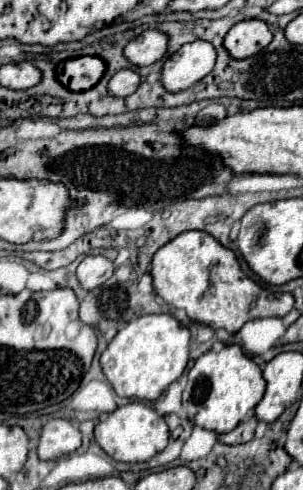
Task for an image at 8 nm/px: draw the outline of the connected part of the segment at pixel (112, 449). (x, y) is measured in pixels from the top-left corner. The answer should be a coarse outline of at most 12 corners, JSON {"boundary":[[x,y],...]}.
{"boundary":[[145,402],[113,410],[95,440],[119,462],[167,446],[165,418]]}

